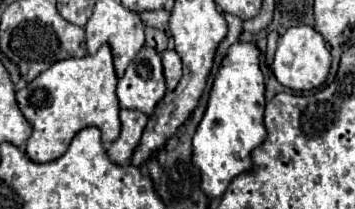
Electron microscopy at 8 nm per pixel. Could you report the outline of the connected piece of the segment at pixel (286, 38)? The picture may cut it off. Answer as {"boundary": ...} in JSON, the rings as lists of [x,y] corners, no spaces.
{"boundary":[[[297,25],[285,31],[285,35],[279,37],[279,45],[271,63],[271,71],[277,77],[277,81],[283,87],[289,87],[293,91],[311,91],[317,89],[329,73],[331,67],[331,53],[323,41],[323,37],[307,25]]]}

